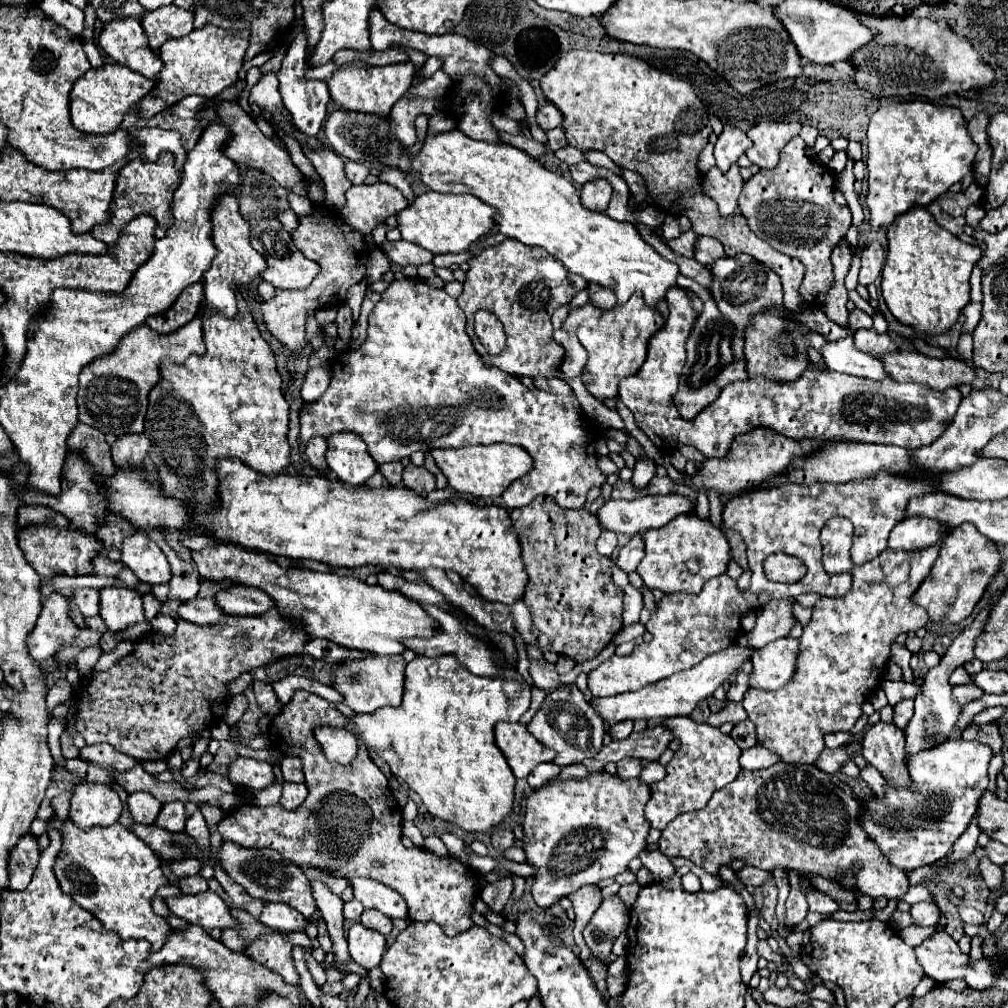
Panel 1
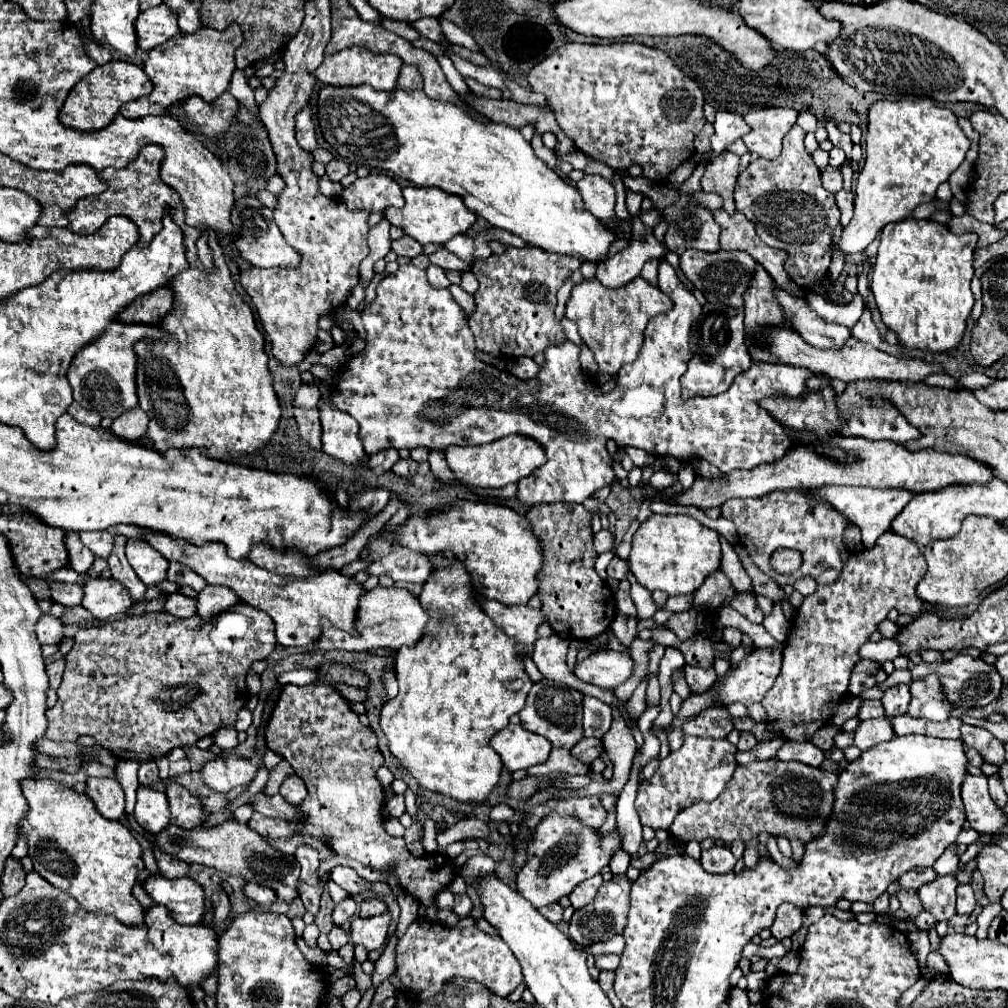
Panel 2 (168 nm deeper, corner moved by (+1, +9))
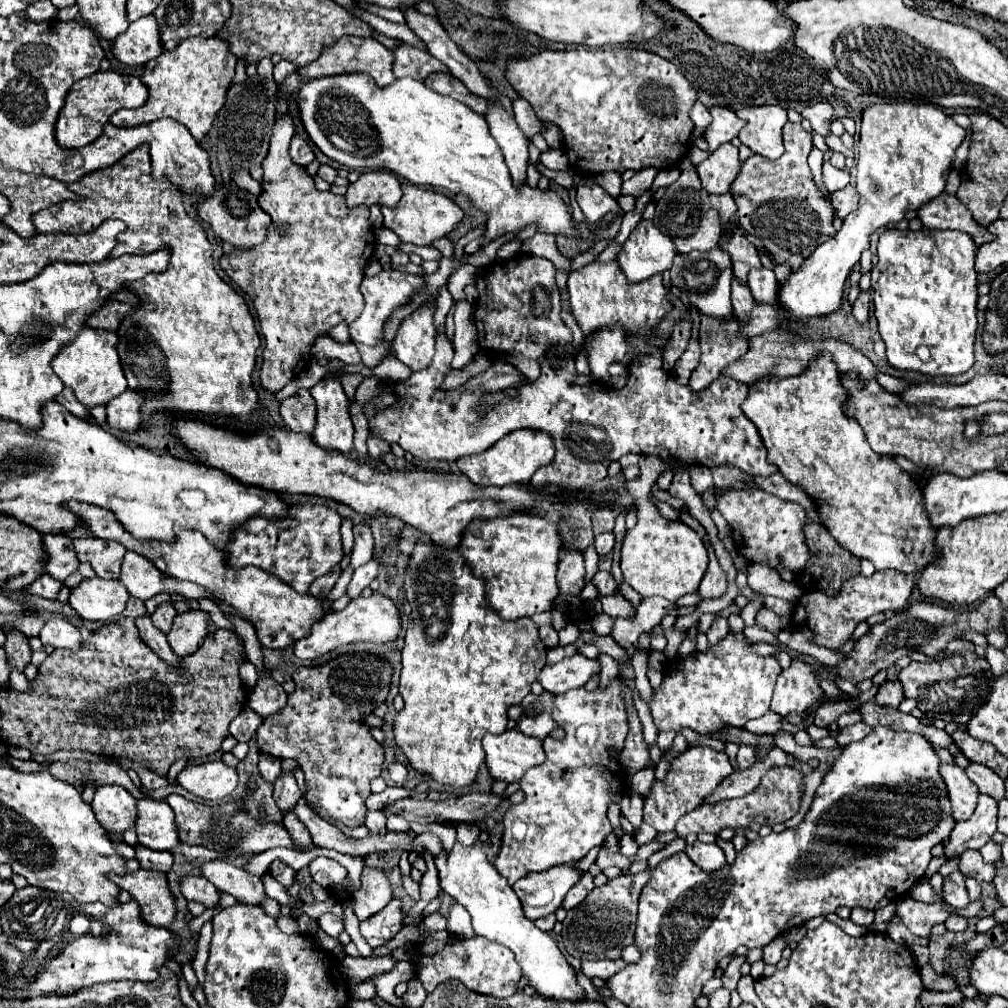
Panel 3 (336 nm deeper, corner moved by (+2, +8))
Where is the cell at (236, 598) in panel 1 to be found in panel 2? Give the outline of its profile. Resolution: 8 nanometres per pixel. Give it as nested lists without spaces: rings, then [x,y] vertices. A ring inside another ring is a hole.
[[[207,585],[199,595],[197,595],[197,615],[201,623],[209,623],[215,615],[227,611],[239,603],[237,595],[233,591],[227,591],[225,587],[211,587]]]

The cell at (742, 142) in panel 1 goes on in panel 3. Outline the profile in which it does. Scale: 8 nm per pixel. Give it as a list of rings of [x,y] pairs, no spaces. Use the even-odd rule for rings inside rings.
[[[712,108],[712,124],[706,128],[706,142],[710,146],[710,152],[714,152],[718,146],[730,142],[738,136],[738,132],[744,128],[744,120],[740,120],[732,110],[728,108]]]

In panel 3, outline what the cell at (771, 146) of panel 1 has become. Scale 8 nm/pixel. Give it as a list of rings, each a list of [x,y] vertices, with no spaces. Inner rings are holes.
[[[750,106],[738,110],[736,114],[746,120],[746,126],[738,134],[744,146],[770,160],[782,156],[782,128],[788,122],[782,106]]]

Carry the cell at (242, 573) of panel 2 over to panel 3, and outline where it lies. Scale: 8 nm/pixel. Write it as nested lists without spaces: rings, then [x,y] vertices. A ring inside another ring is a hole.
[[[68,502],[66,504],[72,512],[78,512],[78,516],[84,520],[84,526],[102,540],[116,540],[124,544],[128,550],[134,550],[148,560],[152,560],[164,574],[178,578],[178,580],[190,580],[198,586],[204,586],[208,592],[212,592],[216,598],[224,600],[236,614],[250,620],[258,632],[258,640],[264,648],[288,648],[294,646],[300,638],[306,638],[310,634],[310,628],[314,622],[322,620],[328,612],[324,610],[326,598],[316,598],[310,592],[300,594],[294,592],[288,584],[278,580],[276,576],[270,576],[254,566],[246,568],[230,568],[226,558],[226,552],[214,548],[202,532],[186,532],[176,528],[176,542],[166,544],[158,540],[138,540],[130,536],[126,530],[122,530],[122,524],[110,512],[98,506],[82,504],[82,502]]]

